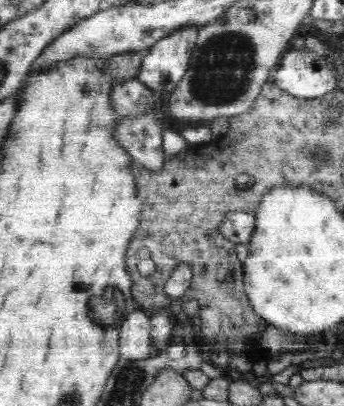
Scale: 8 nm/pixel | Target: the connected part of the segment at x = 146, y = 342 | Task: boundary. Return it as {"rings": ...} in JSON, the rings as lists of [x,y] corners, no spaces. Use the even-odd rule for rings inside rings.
{"rings":[[[141,308],[131,311],[119,329],[119,348],[124,360],[150,358],[152,351],[150,316]]]}

